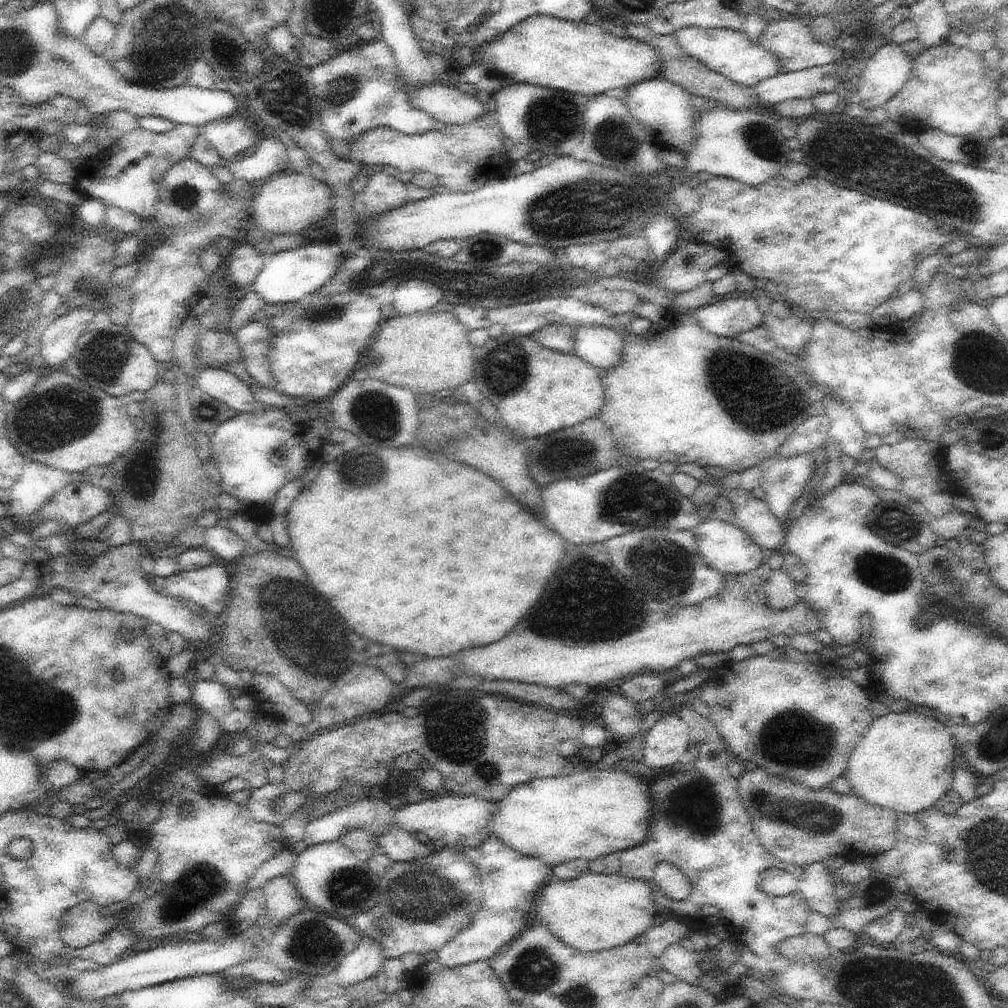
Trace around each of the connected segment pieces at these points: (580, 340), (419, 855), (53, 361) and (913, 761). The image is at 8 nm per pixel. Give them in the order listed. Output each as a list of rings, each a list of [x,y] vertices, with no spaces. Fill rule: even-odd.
[[[582,326],[576,332],[574,353],[596,370],[612,370],[624,356],[624,340],[619,329]]]
[[[392,826],[388,832],[377,837],[380,851],[392,861],[416,861],[436,854],[436,850],[431,850],[427,844],[418,842],[414,835],[398,826]]]
[[[78,308],[54,320],[40,340],[39,356],[50,366],[62,366],[76,350],[78,340],[87,333],[96,310]]]
[[[889,712],[874,720],[862,741],[852,752],[848,762],[847,778],[854,788],[855,796],[864,798],[866,802],[894,810],[894,813],[918,813],[935,806],[949,790],[954,782],[954,757],[959,753],[950,728],[942,722],[920,715],[918,712]]]

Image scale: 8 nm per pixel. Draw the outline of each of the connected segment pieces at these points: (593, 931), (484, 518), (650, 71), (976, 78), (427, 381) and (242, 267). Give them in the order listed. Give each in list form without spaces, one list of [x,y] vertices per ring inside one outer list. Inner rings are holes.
[[[588,872],[570,881],[550,880],[536,900],[540,922],[571,948],[584,953],[598,953],[624,946],[645,934],[656,918],[654,892],[648,882],[629,878],[618,872],[612,875]]]
[[[364,445],[345,452],[336,461],[328,463],[320,471],[314,482],[298,496],[290,512],[286,514],[288,534],[293,558],[296,558],[315,590],[338,612],[341,618],[362,638],[379,643],[383,648],[418,654],[423,657],[446,657],[466,648],[493,644],[509,634],[518,622],[530,612],[548,586],[554,570],[562,562],[567,541],[547,526],[536,514],[526,510],[526,506],[512,498],[496,478],[484,474],[472,466],[447,458],[444,454],[424,447],[378,447]]]
[[[544,14],[526,18],[526,21],[510,28],[499,38],[486,42],[474,52],[473,61],[475,64],[495,70],[497,74],[508,76],[513,83],[529,83],[590,97],[618,88],[628,90],[638,82],[658,78],[661,76],[662,64],[664,64],[660,52],[654,46],[645,43],[644,39],[618,38],[596,24],[588,24],[586,20],[570,22],[554,16],[544,16]]]
[[[949,41],[944,42],[912,59],[910,80],[884,109],[889,123],[916,136],[928,128],[936,128],[950,136],[978,132],[993,140],[1005,134],[1004,125],[1007,123],[996,106],[1004,95],[1000,90],[1000,76],[1001,71],[986,61],[980,52],[974,52],[968,46],[959,48]]]
[[[429,311],[426,313],[416,313],[412,315],[399,315],[394,318],[384,319],[384,323],[380,327],[380,340],[374,344],[374,350],[372,354],[365,356],[365,366],[369,373],[369,378],[386,382],[387,384],[393,385],[394,387],[403,387],[409,389],[414,395],[418,394],[430,394],[437,397],[441,397],[446,394],[451,388],[452,390],[461,389],[467,382],[473,381],[474,377],[474,362],[476,359],[476,347],[472,346],[470,342],[470,336],[468,334],[469,330],[464,324],[461,324],[453,313],[448,312],[436,312]]]
[[[244,244],[236,252],[230,252],[230,260],[226,260],[231,269],[233,289],[236,292],[241,288],[248,288],[260,275],[265,266],[267,257],[264,257],[258,250],[254,250],[250,244]]]

